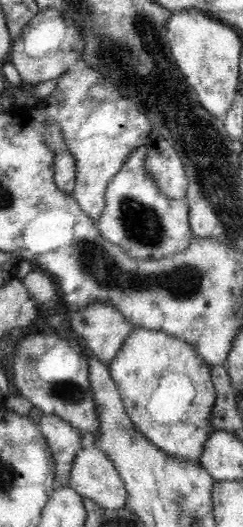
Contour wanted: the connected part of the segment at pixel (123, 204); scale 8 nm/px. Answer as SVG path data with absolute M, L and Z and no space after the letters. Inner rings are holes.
M138 146L118 174L110 180L105 192L105 208L97 220L100 234L112 244L122 247L135 259L163 259L188 248L193 239L189 222L189 204L171 200L161 193L146 170L147 146Z

